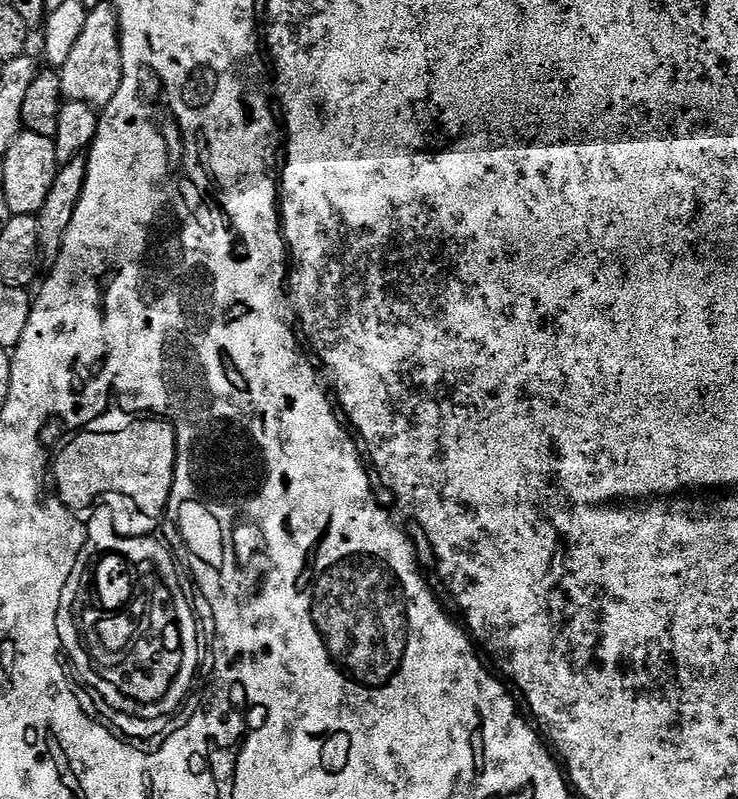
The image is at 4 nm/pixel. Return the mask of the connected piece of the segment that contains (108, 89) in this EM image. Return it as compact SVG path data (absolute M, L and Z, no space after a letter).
M102 2L89 11L86 25L74 44L70 58L59 69L62 92L67 101L84 101L95 108L108 105L118 92L122 78L119 13L111 3Z

